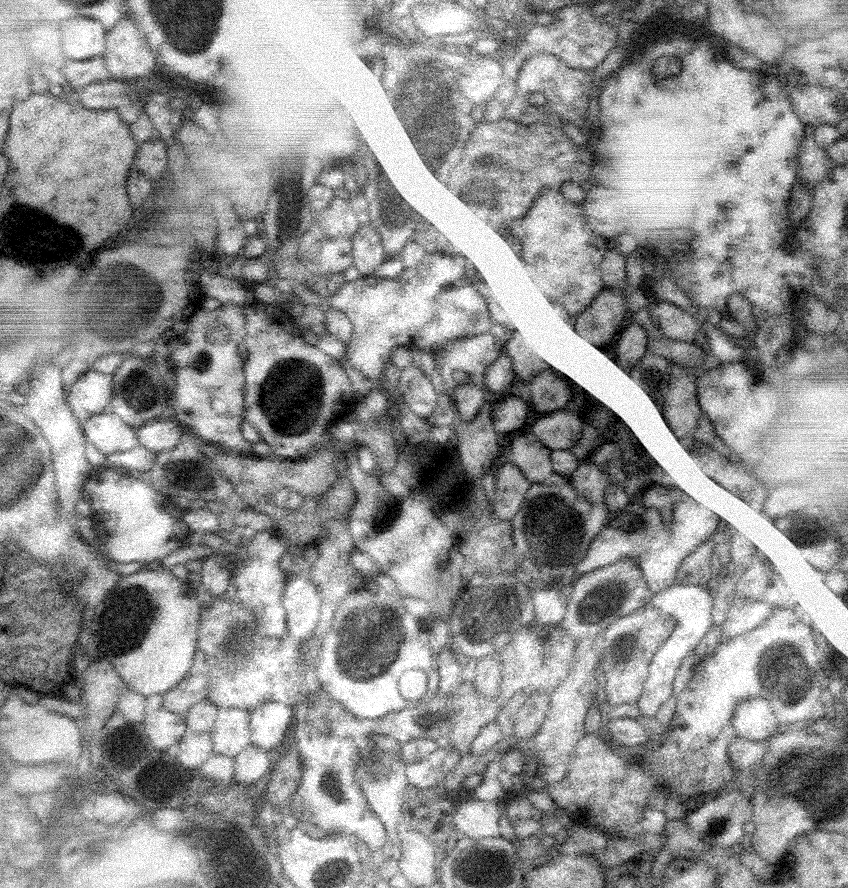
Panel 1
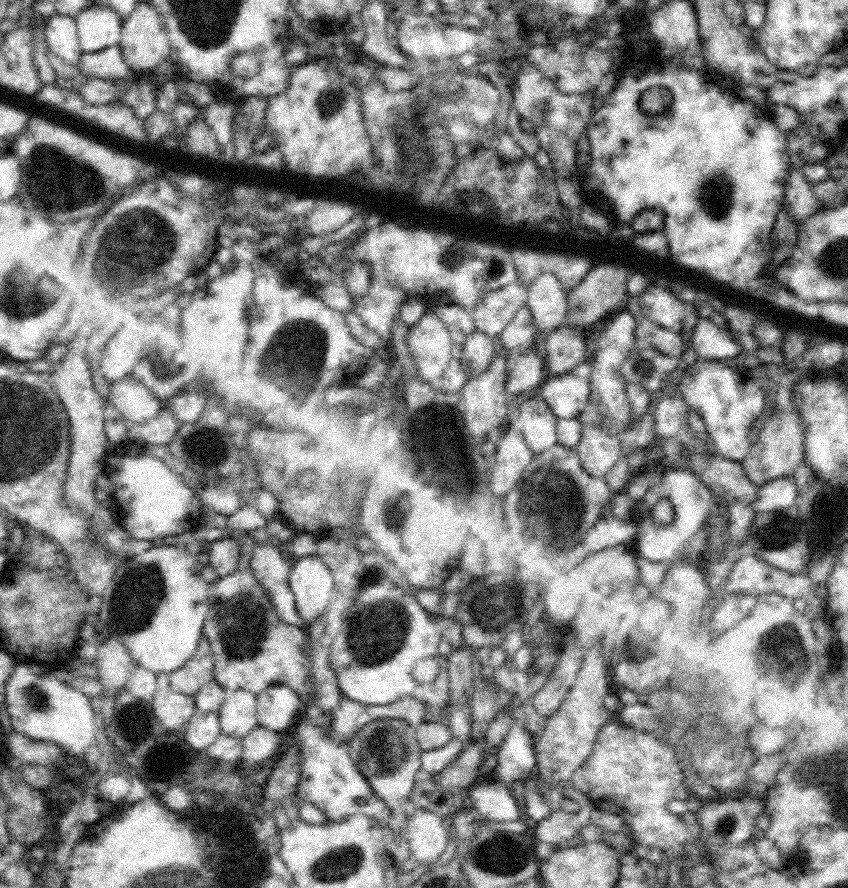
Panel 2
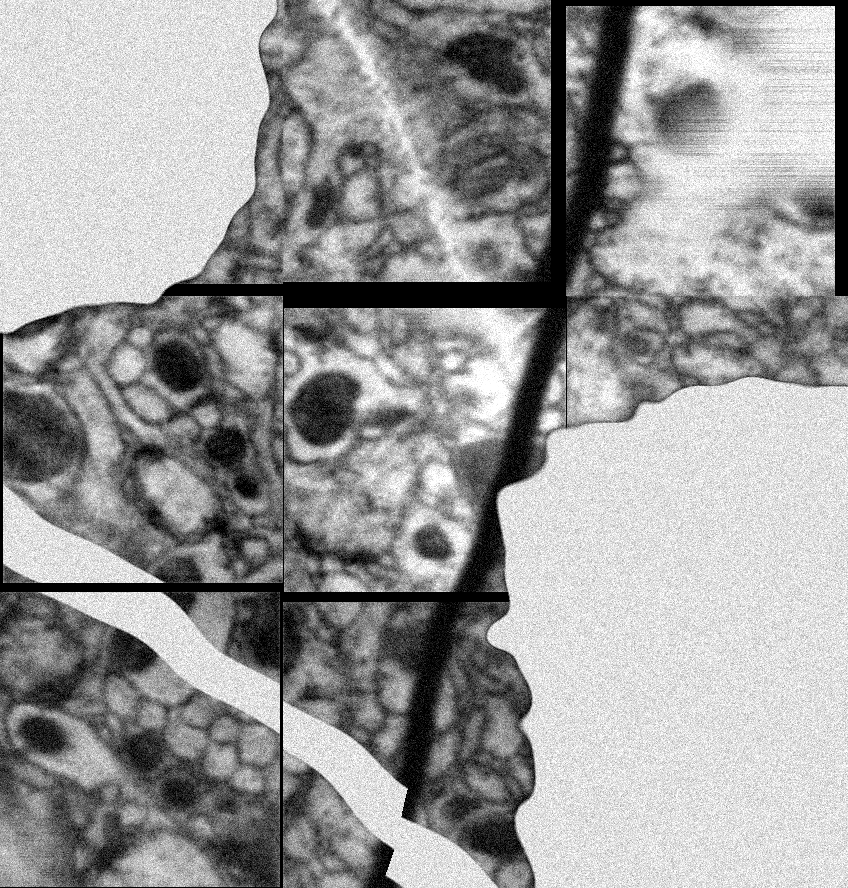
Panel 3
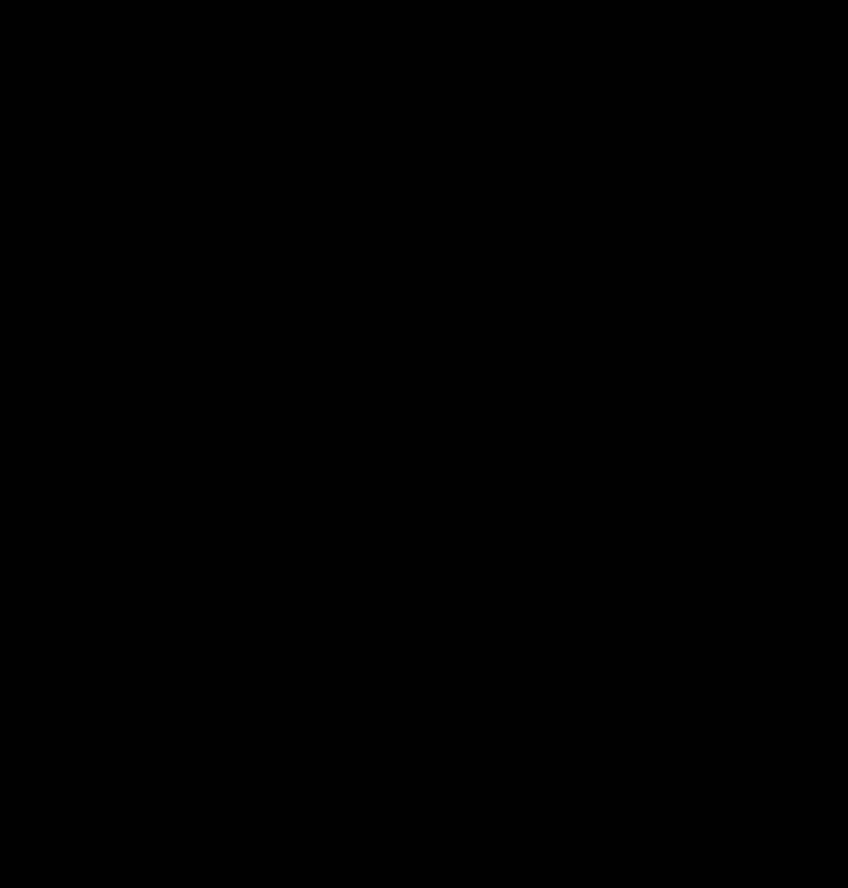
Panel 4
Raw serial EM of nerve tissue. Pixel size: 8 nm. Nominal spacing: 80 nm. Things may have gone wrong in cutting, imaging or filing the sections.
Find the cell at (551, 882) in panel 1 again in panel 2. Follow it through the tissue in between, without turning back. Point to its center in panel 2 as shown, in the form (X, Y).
(583, 877)

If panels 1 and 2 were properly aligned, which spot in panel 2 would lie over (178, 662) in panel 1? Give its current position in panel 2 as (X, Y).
(186, 645)

